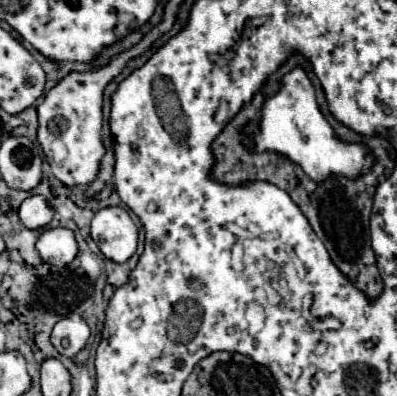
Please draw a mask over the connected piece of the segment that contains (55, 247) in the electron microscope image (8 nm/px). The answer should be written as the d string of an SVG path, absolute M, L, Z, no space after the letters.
M46 228L42 230L36 250L44 262L50 262L52 266L66 266L74 260L78 252L78 244L74 238L74 232L68 228Z

